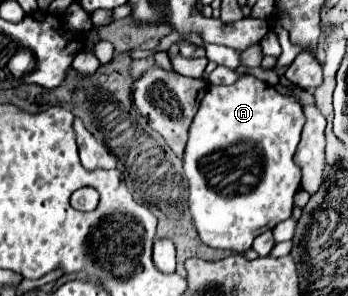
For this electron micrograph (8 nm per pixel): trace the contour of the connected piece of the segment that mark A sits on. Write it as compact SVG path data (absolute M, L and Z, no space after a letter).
M242 75L232 85L218 85L206 91L190 125L190 139L184 151L184 173L190 183L188 209L200 239L208 247L236 253L248 251L258 235L292 217L294 195L300 189L300 167L294 163L294 153L304 121L302 105L294 97L280 95L272 85L252 75Z

